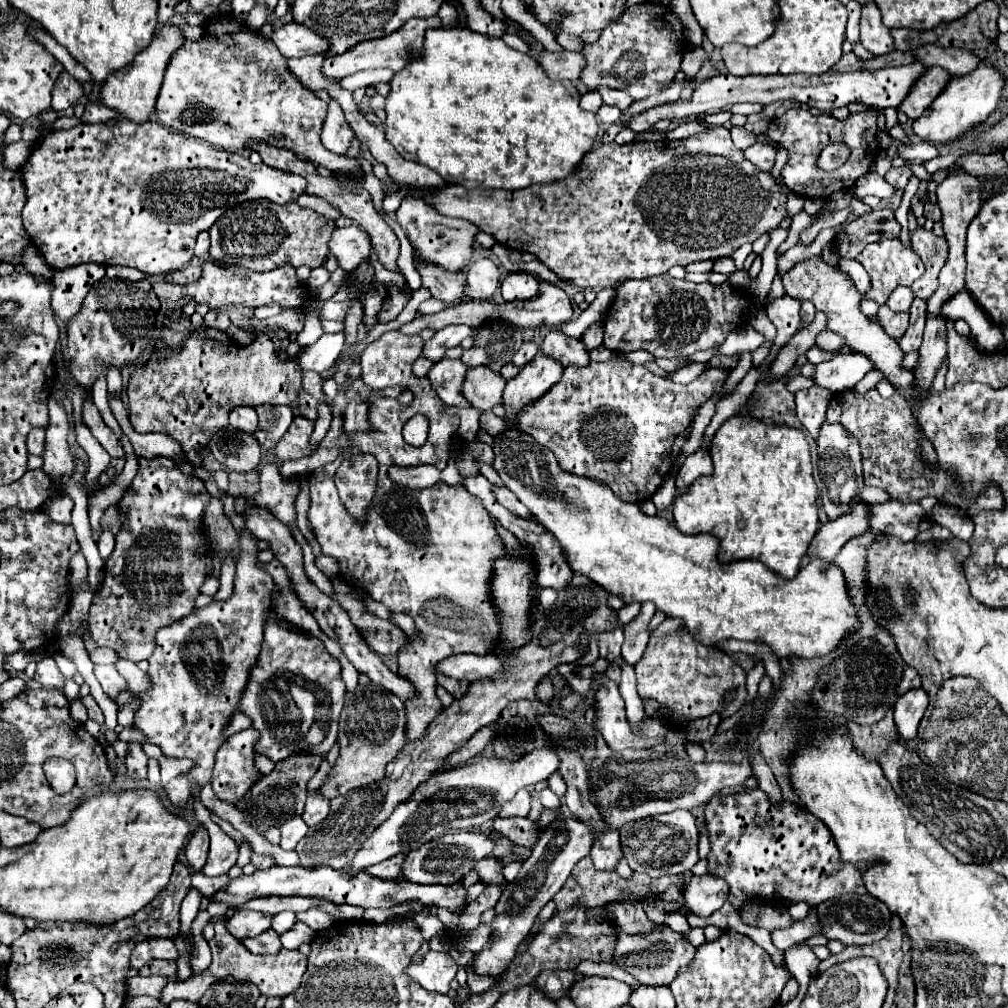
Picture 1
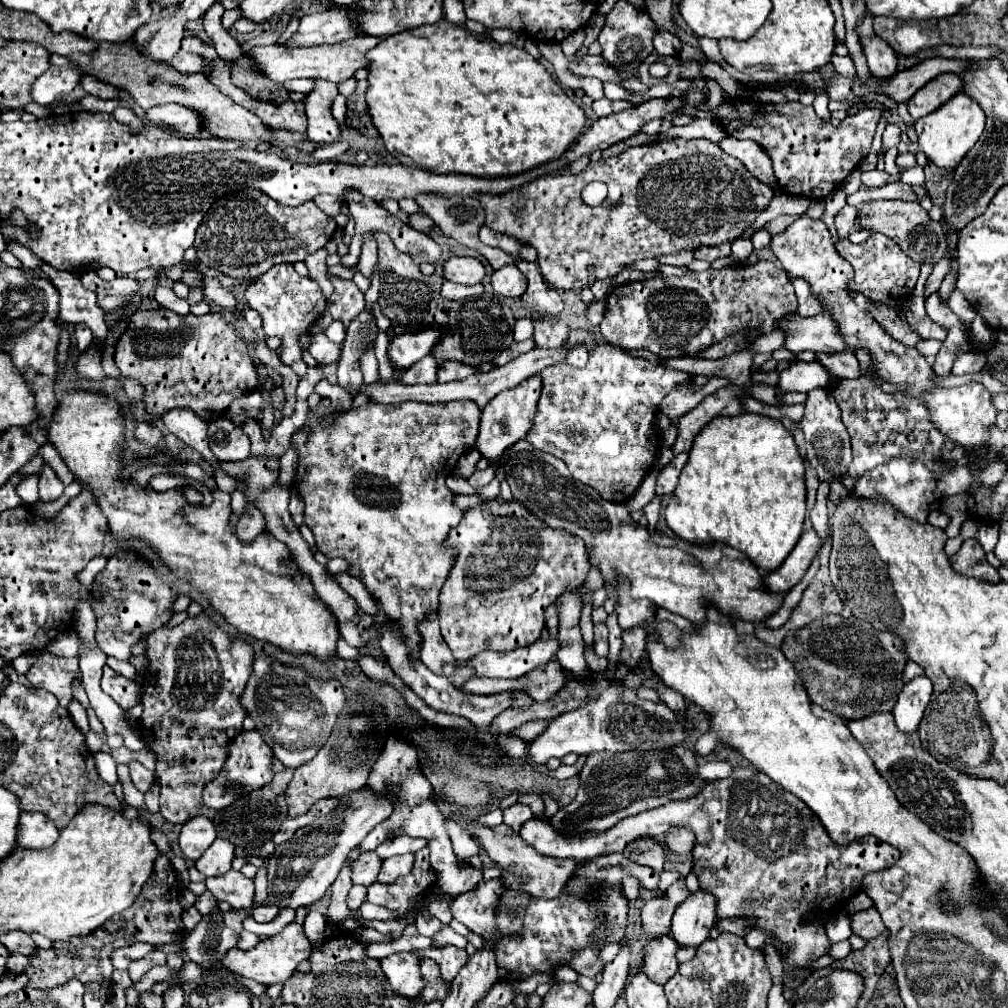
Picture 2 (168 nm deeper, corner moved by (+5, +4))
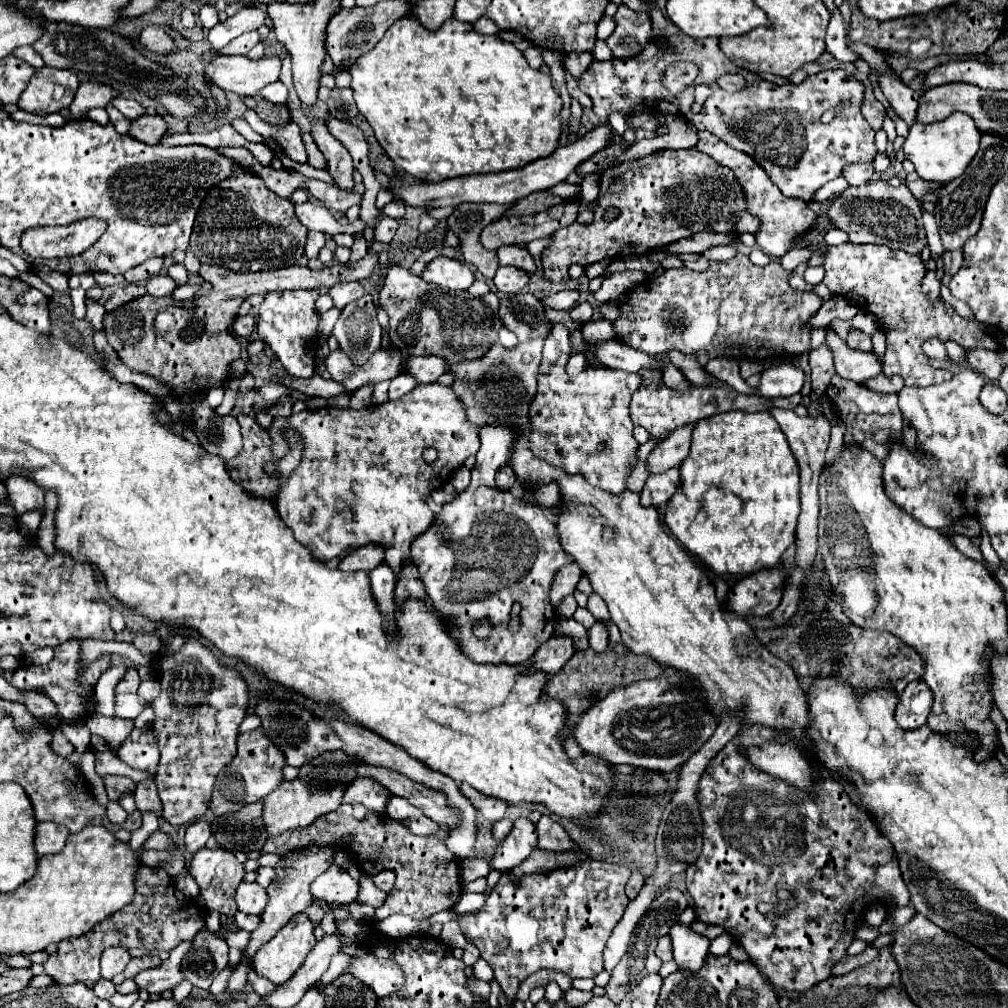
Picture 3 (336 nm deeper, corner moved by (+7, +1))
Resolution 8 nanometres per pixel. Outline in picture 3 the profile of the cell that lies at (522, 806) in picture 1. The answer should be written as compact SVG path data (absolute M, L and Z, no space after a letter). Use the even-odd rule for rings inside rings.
M517 818L511 834L497 846L497 852L491 860L493 870L509 872L519 866L533 850L537 848L537 830L527 818Z

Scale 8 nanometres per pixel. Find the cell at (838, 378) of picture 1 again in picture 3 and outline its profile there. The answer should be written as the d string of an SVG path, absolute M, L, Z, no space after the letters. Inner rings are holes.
M783 364L783 366L771 366L761 372L759 380L759 394L765 398L773 396L791 396L801 392L803 388L805 374L793 364Z

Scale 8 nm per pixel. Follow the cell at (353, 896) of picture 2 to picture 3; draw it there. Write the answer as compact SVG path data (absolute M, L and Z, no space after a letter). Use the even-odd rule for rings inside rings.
M363 874L361 878L359 878L359 886L361 886L361 892L359 892L359 896L357 896L357 900L359 902L365 902L365 904L371 904L371 906L381 906L385 900L387 900L387 892L383 892L383 890L379 890L379 888L375 888L375 884L371 882L371 876L367 876L367 874Z

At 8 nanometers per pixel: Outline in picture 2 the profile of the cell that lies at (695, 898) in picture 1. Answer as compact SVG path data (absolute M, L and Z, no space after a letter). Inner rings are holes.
M695 891L683 903L677 905L671 921L673 939L679 945L699 947L707 937L709 929L717 919L717 901L709 893Z

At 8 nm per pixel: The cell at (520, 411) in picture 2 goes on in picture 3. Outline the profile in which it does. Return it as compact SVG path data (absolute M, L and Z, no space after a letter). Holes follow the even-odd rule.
M505 424L483 426L479 430L481 448L477 452L477 462L471 470L471 484L465 492L459 492L451 502L447 502L441 512L431 522L431 528L411 542L411 562L417 566L421 582L425 586L427 598L433 602L439 614L443 614L453 630L457 630L459 644L463 652L475 662L507 662L521 664L527 662L535 650L547 642L555 632L555 610L549 600L549 590L555 572L571 564L571 558L559 546L559 536L555 524L545 516L537 504L527 504L525 500L515 500L511 492L501 492L495 486L495 472L501 464L507 464L511 456L511 446L515 446L515 430ZM521 604L519 630L509 630L511 606ZM487 620L491 634L487 638L477 638L473 634L475 624Z

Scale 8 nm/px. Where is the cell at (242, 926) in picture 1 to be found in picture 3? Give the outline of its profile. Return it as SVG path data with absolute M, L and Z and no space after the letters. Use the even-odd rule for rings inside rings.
M207 928L199 932L193 940L193 948L185 954L181 966L183 976L189 980L195 988L207 990L213 982L213 978L227 968L229 964L229 946L225 940L217 938Z

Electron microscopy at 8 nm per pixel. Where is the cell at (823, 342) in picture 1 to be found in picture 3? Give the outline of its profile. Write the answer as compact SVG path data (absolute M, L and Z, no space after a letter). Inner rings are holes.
M827 330L827 344L833 350L835 368L841 378L863 384L881 372L881 362L875 358L873 352L851 350L833 330Z

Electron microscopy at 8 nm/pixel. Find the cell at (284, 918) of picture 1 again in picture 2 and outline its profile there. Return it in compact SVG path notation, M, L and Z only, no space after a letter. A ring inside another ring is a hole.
M261 905L253 909L253 919L257 923L267 923L267 921L273 921L279 915L279 911L281 909L277 909L277 905Z

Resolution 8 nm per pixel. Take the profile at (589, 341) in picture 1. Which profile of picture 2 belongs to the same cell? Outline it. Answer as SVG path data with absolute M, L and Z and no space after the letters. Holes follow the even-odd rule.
M593 301L593 303L589 303L589 307L587 307L587 321L589 321L593 327L597 327L597 325L601 323L601 319L603 319L603 311L605 311L605 303L603 303L603 301Z

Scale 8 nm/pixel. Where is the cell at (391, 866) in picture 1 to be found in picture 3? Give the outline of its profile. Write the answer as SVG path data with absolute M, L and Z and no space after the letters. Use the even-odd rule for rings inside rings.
M331 866L327 872L323 872L323 876L317 876L311 882L311 894L335 906L353 902L357 898L357 892L359 892L357 880L351 878L347 870L339 866Z

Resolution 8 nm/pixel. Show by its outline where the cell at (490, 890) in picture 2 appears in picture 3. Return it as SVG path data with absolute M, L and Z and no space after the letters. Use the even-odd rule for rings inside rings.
M581 860L571 866L561 866L545 874L503 874L497 886L491 890L485 906L475 914L459 916L463 934L479 948L483 960L493 968L495 980L509 1000L515 1000L519 984L537 970L565 970L571 978L593 978L603 970L603 948L609 940L615 924L621 920L629 898L625 884L629 880L627 866Z

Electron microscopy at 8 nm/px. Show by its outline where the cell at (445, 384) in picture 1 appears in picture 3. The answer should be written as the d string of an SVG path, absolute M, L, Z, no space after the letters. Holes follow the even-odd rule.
M399 374L395 380L391 380L391 386L389 386L389 400L399 400L399 398L405 396L407 392L411 392L415 386L417 386L417 382L415 382L413 376Z

